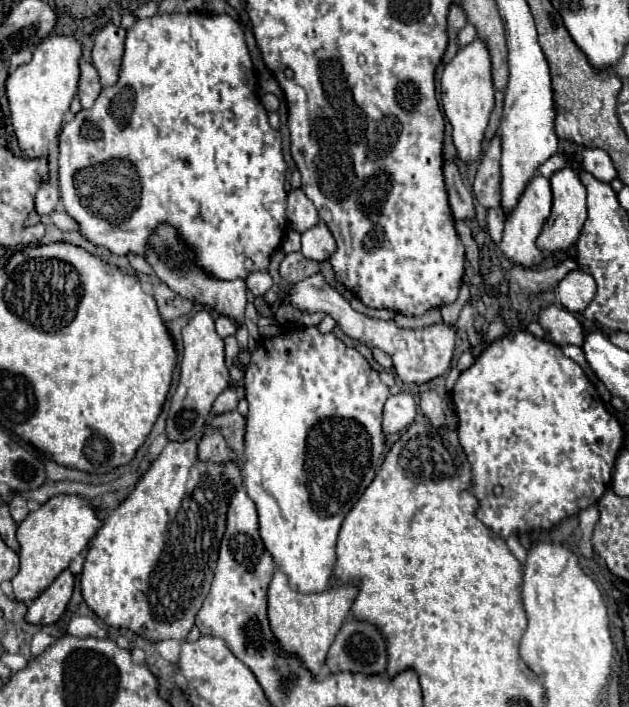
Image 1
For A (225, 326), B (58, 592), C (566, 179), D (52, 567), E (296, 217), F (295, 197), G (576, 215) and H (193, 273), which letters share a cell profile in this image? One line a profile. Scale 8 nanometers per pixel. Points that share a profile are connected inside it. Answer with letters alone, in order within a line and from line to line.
A
B
C G
D
E F
H

